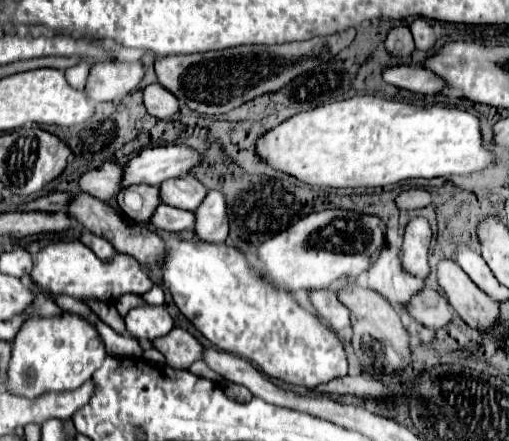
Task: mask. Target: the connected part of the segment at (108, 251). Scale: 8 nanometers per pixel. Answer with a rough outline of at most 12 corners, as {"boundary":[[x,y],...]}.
{"boundary":[[83,231],[79,241],[93,253],[111,259],[113,245],[107,239]]}

